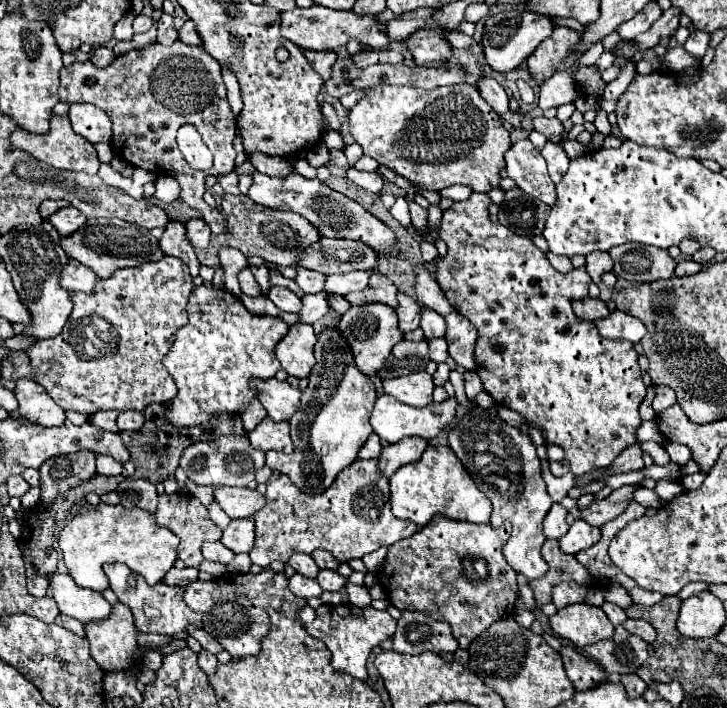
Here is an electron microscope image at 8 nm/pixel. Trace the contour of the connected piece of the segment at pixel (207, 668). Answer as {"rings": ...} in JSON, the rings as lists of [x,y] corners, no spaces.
{"rings":[[[200,652],[200,656],[198,656],[198,666],[202,668],[202,672],[206,674],[206,676],[210,676],[212,672],[216,672],[216,668],[218,668],[218,660],[216,660],[216,656],[214,654],[210,654],[210,652]]]}

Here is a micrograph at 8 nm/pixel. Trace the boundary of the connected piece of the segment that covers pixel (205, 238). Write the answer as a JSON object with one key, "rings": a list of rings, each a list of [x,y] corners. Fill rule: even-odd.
{"rings":[[[192,218],[186,222],[186,238],[194,248],[208,248],[210,246],[210,226],[202,218]]]}

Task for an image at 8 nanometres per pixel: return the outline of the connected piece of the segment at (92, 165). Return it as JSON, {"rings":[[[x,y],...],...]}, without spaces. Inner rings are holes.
{"rings":[[[52,116],[50,120],[50,132],[42,136],[30,136],[28,132],[16,130],[12,136],[12,144],[28,154],[32,154],[36,160],[46,162],[58,170],[72,170],[72,172],[86,172],[86,174],[96,174],[100,168],[100,160],[96,154],[96,148],[82,136],[78,136],[72,130],[72,124],[68,116]]]}

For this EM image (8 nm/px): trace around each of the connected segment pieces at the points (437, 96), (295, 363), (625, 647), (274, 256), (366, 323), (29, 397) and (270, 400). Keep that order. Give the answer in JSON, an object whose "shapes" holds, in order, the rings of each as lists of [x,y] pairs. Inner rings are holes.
{"shapes":[[[[452,84],[434,90],[418,90],[412,86],[374,86],[366,88],[366,96],[350,108],[350,134],[362,146],[366,156],[388,166],[412,184],[438,192],[452,184],[464,184],[472,192],[490,192],[500,186],[500,170],[504,168],[504,152],[510,148],[510,132],[502,126],[500,116],[470,84]]],[[[296,324],[290,326],[288,334],[276,346],[276,358],[280,360],[282,368],[296,378],[308,378],[310,370],[314,368],[316,360],[312,354],[316,336],[312,326]]],[[[618,626],[614,636],[584,648],[584,654],[596,660],[606,672],[628,674],[636,672],[648,658],[648,644],[630,634],[624,626]]],[[[224,194],[222,198],[222,214],[226,216],[226,242],[228,246],[240,250],[244,256],[260,256],[278,266],[298,266],[308,246],[320,240],[318,228],[310,224],[304,216],[274,208],[262,208],[254,204],[244,194]]],[[[382,302],[350,306],[348,312],[342,314],[342,318],[340,318],[340,330],[354,352],[354,360],[356,360],[356,366],[360,368],[360,372],[366,376],[376,376],[376,378],[380,378],[380,370],[382,370],[386,358],[390,356],[392,348],[404,336],[402,330],[398,328],[396,310]]],[[[18,378],[14,394],[20,404],[18,412],[26,420],[34,420],[36,424],[44,424],[44,426],[60,426],[66,420],[64,410],[34,380]]],[[[276,378],[268,382],[254,382],[254,390],[258,392],[258,400],[274,422],[290,420],[292,414],[300,408],[302,392],[292,388],[288,382],[278,382]]]]}

